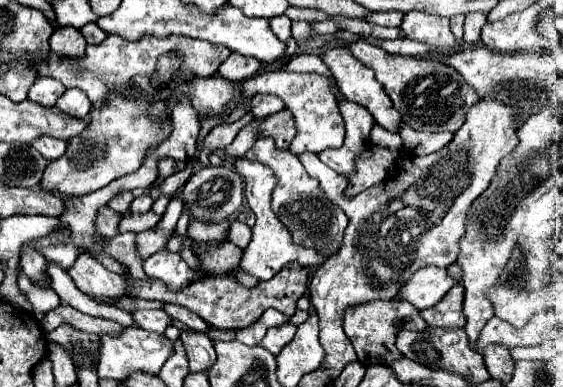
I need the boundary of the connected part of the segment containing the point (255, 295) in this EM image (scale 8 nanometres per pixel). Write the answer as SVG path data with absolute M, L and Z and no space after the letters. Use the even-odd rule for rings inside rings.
M290 263L280 273L276 273L276 277L272 277L270 281L260 281L254 289L246 289L232 275L206 275L200 281L184 287L178 293L168 291L168 287L160 279L138 281L138 279L130 277L128 281L132 285L134 297L156 299L162 303L178 303L178 305L188 307L190 311L196 311L208 325L212 325L216 329L234 329L236 331L236 329L244 329L244 327L252 325L270 307L292 317L296 311L296 301L308 289L308 271L304 267L300 267L298 263Z

